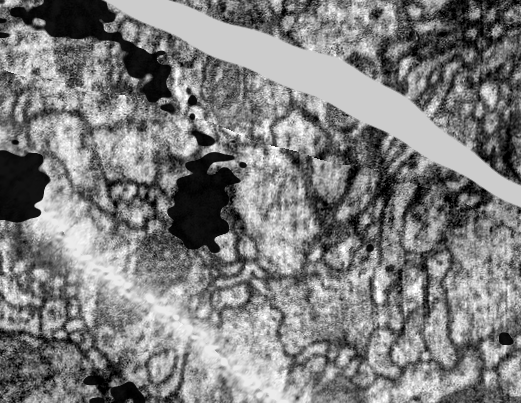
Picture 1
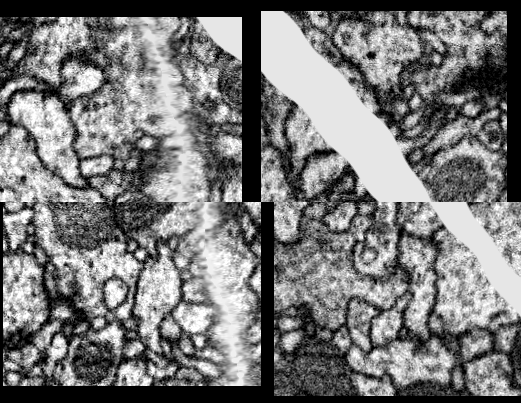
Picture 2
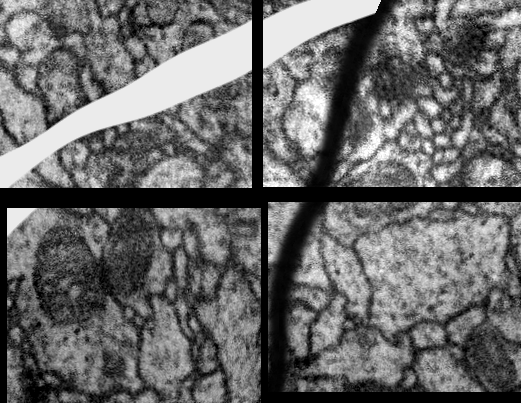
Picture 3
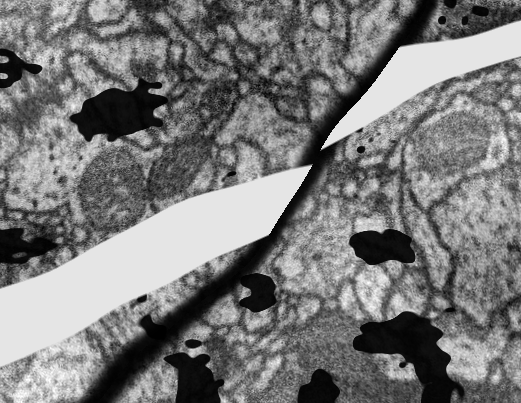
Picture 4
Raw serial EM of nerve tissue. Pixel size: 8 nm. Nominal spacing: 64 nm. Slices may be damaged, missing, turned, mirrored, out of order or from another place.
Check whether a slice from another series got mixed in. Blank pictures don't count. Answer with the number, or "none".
none

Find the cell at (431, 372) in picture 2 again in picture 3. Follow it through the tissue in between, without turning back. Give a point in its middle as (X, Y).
(365, 356)

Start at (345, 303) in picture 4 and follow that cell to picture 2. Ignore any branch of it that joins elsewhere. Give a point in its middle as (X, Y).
(342, 340)

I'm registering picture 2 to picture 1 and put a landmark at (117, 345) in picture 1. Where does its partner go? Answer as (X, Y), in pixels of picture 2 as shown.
(76, 265)

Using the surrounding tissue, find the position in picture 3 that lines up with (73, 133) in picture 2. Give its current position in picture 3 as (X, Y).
(39, 101)

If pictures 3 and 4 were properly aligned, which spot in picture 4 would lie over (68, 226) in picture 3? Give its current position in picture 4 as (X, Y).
(124, 153)

